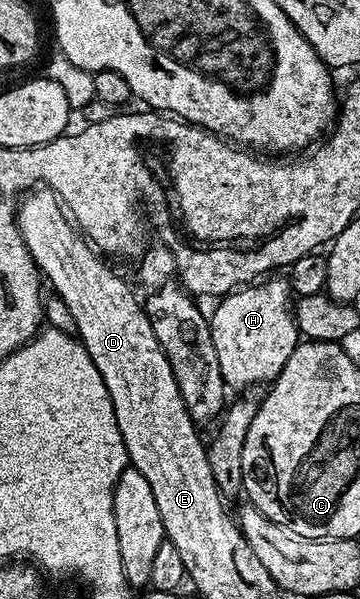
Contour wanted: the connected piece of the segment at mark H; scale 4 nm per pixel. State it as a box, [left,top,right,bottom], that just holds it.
[208,276,299,387]

